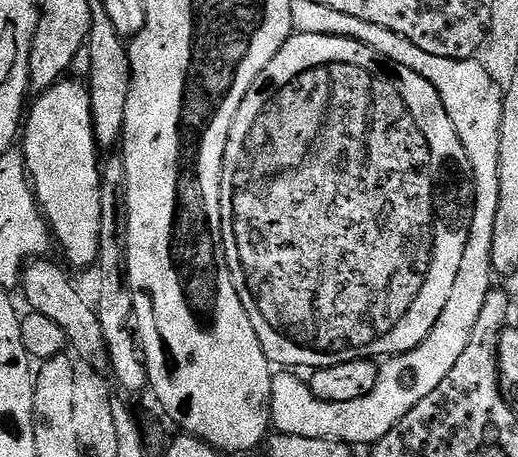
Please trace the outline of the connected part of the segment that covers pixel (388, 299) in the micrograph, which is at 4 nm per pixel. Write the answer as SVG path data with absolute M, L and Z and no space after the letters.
M294 34L294 35L291 35L291 37L290 37L290 39L289 39L289 40L287 40L287 41L286 41L286 45L285 45L285 46L284 46L284 47L282 47L282 49L280 49L280 51L279 51L279 52L278 52L278 53L277 53L277 54L276 54L276 58L272 58L272 62L268 62L268 66L267 66L267 67L266 67L266 68L265 68L265 69L264 69L264 70L263 70L263 72L261 72L261 73L260 73L260 75L259 75L259 76L258 76L258 77L257 77L257 78L256 78L256 82L255 82L255 83L254 83L254 85L253 85L253 86L252 86L252 90L248 90L248 94L247 94L247 95L246 95L246 97L245 97L245 98L244 98L244 102L243 102L243 103L242 103L242 105L241 105L241 106L240 106L240 110L239 110L239 111L238 111L238 113L237 113L237 114L236 114L236 122L235 122L235 123L234 123L234 125L233 125L233 126L232 126L232 130L231 130L231 131L230 131L230 146L229 146L229 149L228 149L228 164L229 164L229 167L230 167L230 168L231 168L231 169L232 169L232 172L233 172L233 168L234 168L234 197L232 197L232 198L231 198L231 200L230 200L230 197L229 197L229 200L228 200L228 204L229 204L229 207L230 207L230 204L231 204L231 206L232 206L232 207L234 207L234 253L232 253L232 254L231 254L231 256L230 256L230 253L229 253L229 256L228 256L228 260L229 260L229 263L230 263L230 264L231 264L231 265L234 265L234 266L236 266L236 267L235 267L235 268L234 268L234 269L233 269L233 274L234 274L234 285L235 285L235 286L236 286L236 290L237 290L237 291L238 291L238 293L239 293L239 294L240 294L240 298L241 298L241 299L242 299L242 305L243 305L243 306L244 306L244 310L245 310L245 311L246 311L246 313L247 313L247 314L248 314L248 318L249 318L249 319L250 319L250 321L251 321L251 322L252 322L252 326L253 326L253 327L254 327L254 329L255 329L255 330L256 330L256 338L260 338L260 346L261 346L261 347L262 347L262 349L263 349L263 350L264 350L264 354L265 354L265 355L266 355L266 356L267 356L267 358L268 358L268 359L270 359L270 362L271 362L271 365L274 365L274 366L278 366L278 364L283 364L283 365L282 365L282 366L281 366L281 367L282 367L282 368L283 368L283 369L286 369L286 370L299 370L299 369L298 369L298 368L306 368L306 369L305 369L305 370L313 370L313 369L316 369L316 368L327 368L327 367L328 367L328 366L336 366L336 365L337 365L337 364L343 364L343 363L344 363L344 362L352 362L352 361L353 361L353 360L374 360L374 359L375 359L375 358L379 358L379 357L378 357L378 356L382 356L382 357L381 357L381 358L393 358L393 357L395 357L395 356L401 356L401 355L402 355L402 353L403 353L403 352L410 352L410 351L412 351L412 349L413 349L413 348L419 348L419 346L421 346L421 345L422 345L422 344L423 344L423 342L424 342L424 341L426 341L426 339L427 339L427 338L428 338L428 334L429 334L429 333L430 333L430 332L431 332L431 330L433 330L433 328L434 328L434 327L435 327L435 326L436 326L436 322L437 322L437 321L438 321L438 319L439 319L439 318L441 318L441 317L442 317L442 316L443 316L443 315L444 315L444 308L445 308L445 307L446 307L446 306L448 306L448 302L449 302L449 301L450 301L450 299L451 299L451 298L452 298L452 290L453 290L453 289L454 289L454 287L455 287L455 286L456 286L456 274L460 274L460 262L461 262L461 261L462 261L462 259L463 259L463 258L464 258L464 250L465 250L465 249L466 249L466 247L467 247L467 246L468 246L468 238L469 238L469 237L470 237L470 227L471 227L471 226L472 226L472 218L473 218L473 217L474 217L474 182L473 182L473 179L472 179L472 169L471 169L471 167L470 167L470 163L469 163L469 162L468 162L468 154L467 154L467 153L466 153L466 151L465 151L465 150L464 150L464 146L463 146L463 145L462 145L462 143L461 143L461 142L460 142L460 138L459 138L459 137L458 137L458 135L457 135L457 134L456 134L456 126L452 126L452 118L448 118L448 110L444 110L444 102L443 102L443 101L442 101L442 99L441 99L441 98L440 98L440 94L439 94L439 93L438 93L438 92L437 92L437 91L436 91L436 90L435 90L435 88L434 88L434 87L433 87L433 86L431 86L431 84L430 84L430 83L429 83L429 82L428 82L428 81L426 81L426 80L425 80L425 79L424 79L424 78L420 78L420 74L416 74L416 73L415 73L415 72L413 72L413 71L412 71L412 70L408 70L408 69L407 69L407 68L405 68L405 67L404 67L404 66L400 66L400 65L399 65L399 64L392 64L392 63L390 63L390 61L388 61L388 60L383 60L383 59L382 59L382 57L381 57L381 56L379 56L379 55L378 55L378 53L376 53L376 52L373 52L373 50L372 50L372 49L370 49L370 48L369 48L369 47L368 47L368 46L367 46L367 44L361 44L361 43L360 43L360 42L356 42L356 41L355 41L355 40L349 40L349 39L348 39L348 38L340 38L340 37L339 37L339 36L325 36L325 35L324 35L324 34Z

